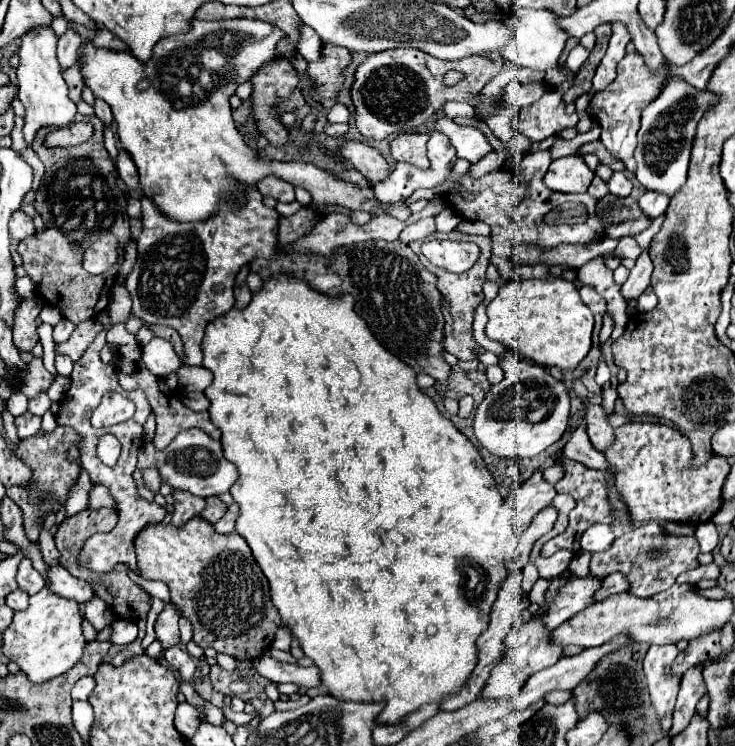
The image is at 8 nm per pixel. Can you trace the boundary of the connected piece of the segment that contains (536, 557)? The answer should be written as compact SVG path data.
M556 525L550 533L546 533L544 537L540 537L540 539L534 543L530 561L538 567L540 577L548 577L548 579L550 579L550 577L558 577L562 571L568 569L568 565L570 565L570 561L572 561L572 557L574 557L574 553L572 553L570 549L560 549L560 551L556 551L556 553L550 555L550 557L542 557L542 555L540 555L540 547L542 547L548 539L556 537L558 533L562 533L562 525Z

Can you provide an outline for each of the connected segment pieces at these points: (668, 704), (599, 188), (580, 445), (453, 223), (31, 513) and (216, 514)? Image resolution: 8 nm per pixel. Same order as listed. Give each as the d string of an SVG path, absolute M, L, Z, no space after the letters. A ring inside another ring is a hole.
M652 645L644 659L644 673L648 679L648 689L652 697L652 705L662 719L666 711L674 709L676 695L680 689L680 677L672 675L672 663L678 657L676 645Z
M594 177L594 179L592 179L592 185L588 187L588 193L594 195L596 199L602 199L602 197L608 195L608 185L606 185L600 177Z
M584 421L573 432L564 446L563 455L566 458L583 463L587 467L594 467L594 469L608 473L608 461L604 461L604 455L592 447Z
M446 207L446 209L444 209L442 213L438 213L434 219L436 219L436 229L438 229L438 231L452 231L452 229L456 229L458 223L462 221L460 217L456 217L456 213L452 213L450 207Z
M56 427L50 435L44 435L42 431L36 433L30 439L22 439L16 449L16 457L24 461L32 469L32 483L28 489L22 487L10 487L6 495L22 509L22 519L24 519L24 531L30 541L38 541L38 533L42 529L44 517L50 511L58 511L62 503L66 503L68 489L76 483L80 475L80 467L68 459L68 449L78 447L80 449L80 435L72 427Z
M208 497L208 499L206 499L206 507L204 507L204 511L200 513L200 517L202 517L204 521L208 521L208 523L214 525L224 513L226 513L226 505L224 505L218 497Z

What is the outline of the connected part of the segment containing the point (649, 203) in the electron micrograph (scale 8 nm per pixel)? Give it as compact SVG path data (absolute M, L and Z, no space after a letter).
M646 191L646 193L638 199L638 203L640 203L640 209L654 219L654 217L664 215L664 211L666 211L666 207L668 207L668 203L670 203L670 197L668 197L666 193Z

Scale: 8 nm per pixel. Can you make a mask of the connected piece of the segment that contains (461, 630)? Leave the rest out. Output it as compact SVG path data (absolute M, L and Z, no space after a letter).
M272 275L264 281L264 285L260 287L260 291L252 293L252 301L244 307L244 309L230 309L228 313L224 313L224 317L216 317L216 321L210 321L206 325L206 331L204 331L204 341L202 341L202 353L204 353L204 361L202 361L202 367L206 367L208 371L212 371L214 379L212 383L204 389L204 395L208 397L210 401L210 407L208 407L208 413L210 413L210 419L212 423L222 431L222 449L224 449L224 457L232 463L236 463L238 467L238 481L230 487L230 495L234 495L232 499L240 505L240 517L236 521L236 531L246 539L246 543L250 545L252 553L254 553L254 559L256 563L260 565L260 569L264 571L264 575L268 577L268 583L270 583L270 593L272 593L272 601L276 605L276 609L280 611L282 615L282 621L284 625L292 631L292 635L300 641L306 657L314 659L314 665L320 669L322 673L322 685L326 687L326 691L330 695L334 695L336 699L342 699L342 701L384 701L386 707L384 711L378 715L378 723L390 723L390 725L396 725L402 721L404 715L416 711L420 705L424 703L440 703L448 693L454 693L458 691L462 685L466 685L476 661L478 661L478 655L476 655L476 639L478 635L488 627L488 613L490 613L490 607L496 599L496 593L500 589L500 585L506 581L508 577L508 569L504 565L498 565L496 559L492 557L492 551L494 551L494 543L496 543L496 533L494 533L494 521L496 521L496 515L502 507L502 495L490 475L490 471L486 469L484 461L482 461L482 455L480 451L468 441L466 435L462 435L454 423L450 419L446 419L436 403L420 391L418 383L416 383L416 371L414 369L408 369L408 365L404 365L404 361L400 361L398 357L392 357L392 353L388 353L388 349L384 349L380 345L380 341L376 341L376 337L372 337L372 331L368 327L368 323L354 311L354 297L352 295L340 295L340 297L330 297L330 295L322 295L318 291L314 291L306 281L298 279L298 277L292 277L292 275Z

